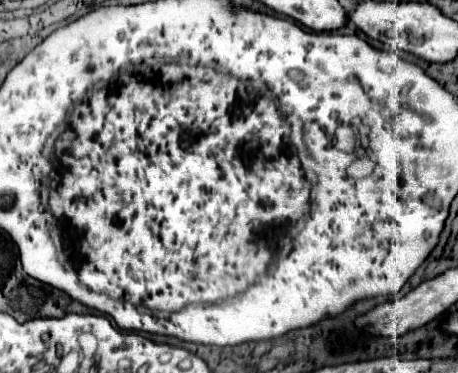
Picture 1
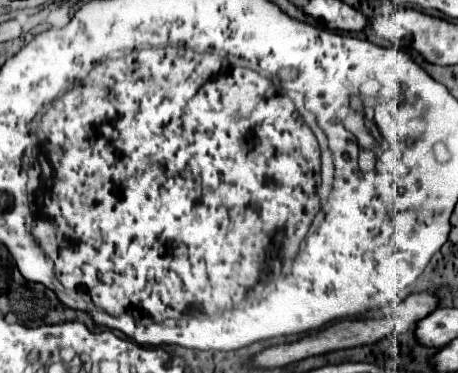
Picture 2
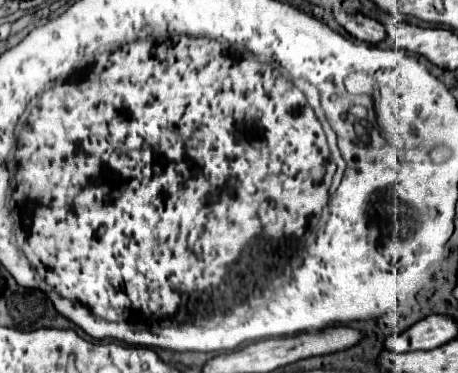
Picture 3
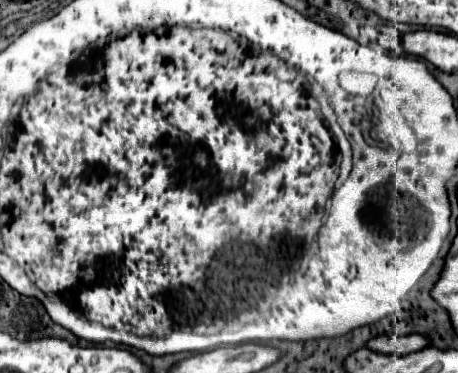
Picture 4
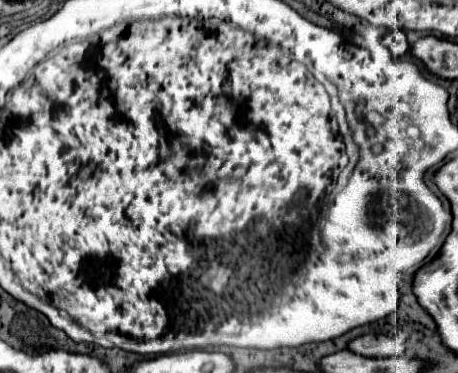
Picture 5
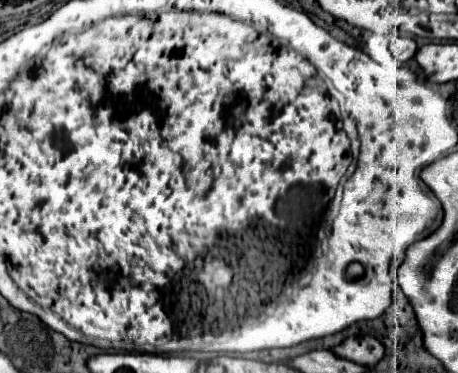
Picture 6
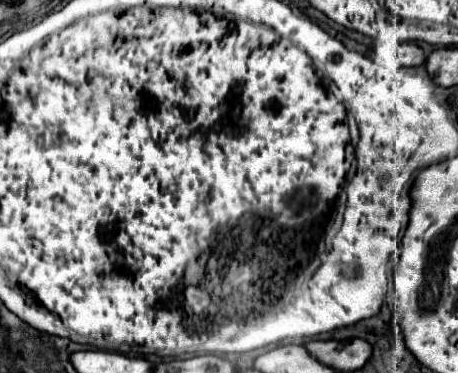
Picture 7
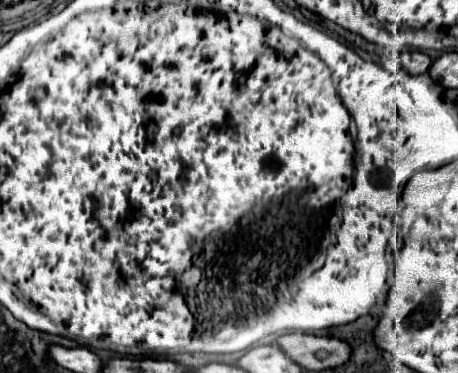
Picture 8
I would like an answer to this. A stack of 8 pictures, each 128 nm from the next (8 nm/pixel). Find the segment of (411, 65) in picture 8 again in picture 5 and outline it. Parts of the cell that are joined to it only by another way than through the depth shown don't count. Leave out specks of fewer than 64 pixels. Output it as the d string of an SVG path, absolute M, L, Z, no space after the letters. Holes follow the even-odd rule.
M390 30L386 36L382 36L382 44L392 52L394 58L404 56L408 52L408 48L410 48L402 30Z

